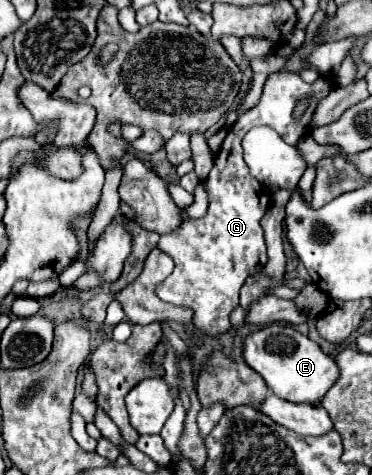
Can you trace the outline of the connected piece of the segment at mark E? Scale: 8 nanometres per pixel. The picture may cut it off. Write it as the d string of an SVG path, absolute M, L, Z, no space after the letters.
M270 324L250 332L242 344L242 356L276 396L290 402L320 402L338 376L334 360L326 356L316 342L284 324Z

